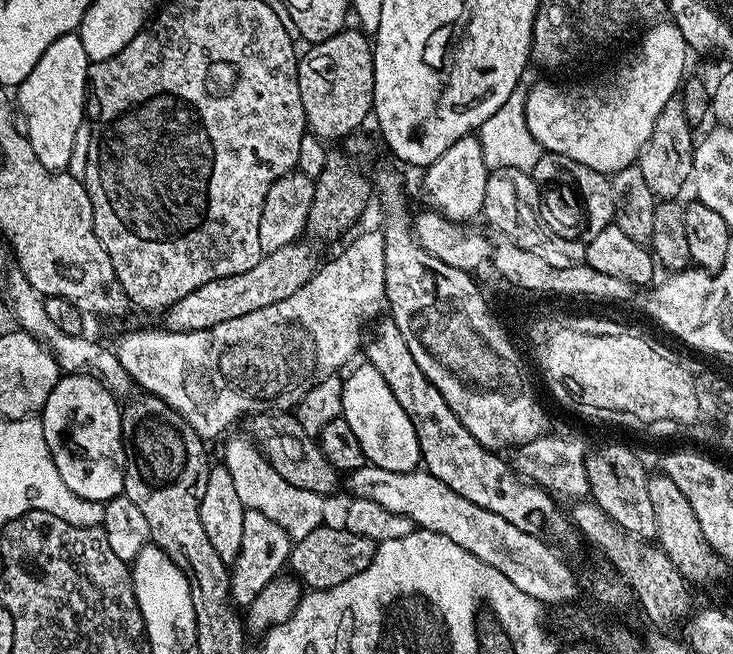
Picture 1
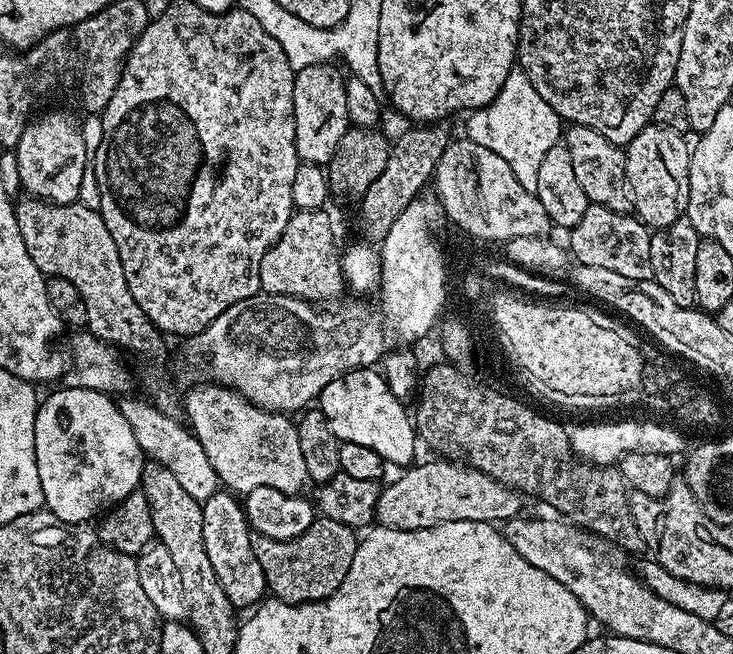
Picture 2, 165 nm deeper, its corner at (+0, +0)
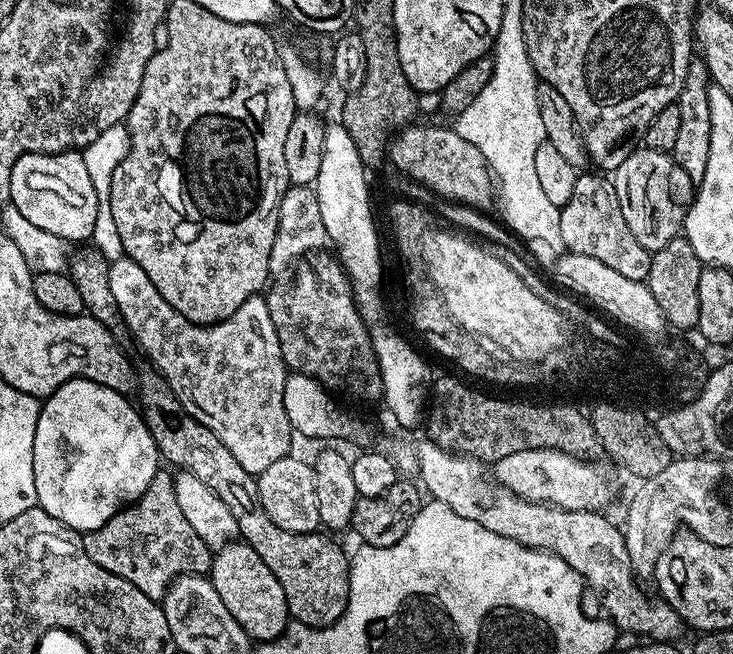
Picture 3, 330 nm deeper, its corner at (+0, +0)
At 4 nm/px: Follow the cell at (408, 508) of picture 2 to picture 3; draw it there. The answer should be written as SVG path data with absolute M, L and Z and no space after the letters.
M531 448L506 454L506 458L491 465L490 472L496 475L494 480L499 487L508 488L524 500L553 504L562 510L599 512L607 509L607 504L612 500L612 484L607 474L592 463L596 462L553 448Z

